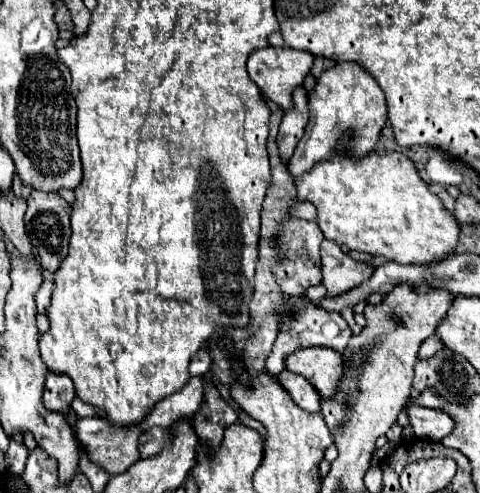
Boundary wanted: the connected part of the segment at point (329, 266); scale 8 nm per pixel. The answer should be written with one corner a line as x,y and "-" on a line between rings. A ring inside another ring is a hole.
323,241
321,243
321,263
323,263
323,281
321,285
327,289
327,297
337,297
353,287
359,287
373,275
373,267
355,261
341,251
337,243

